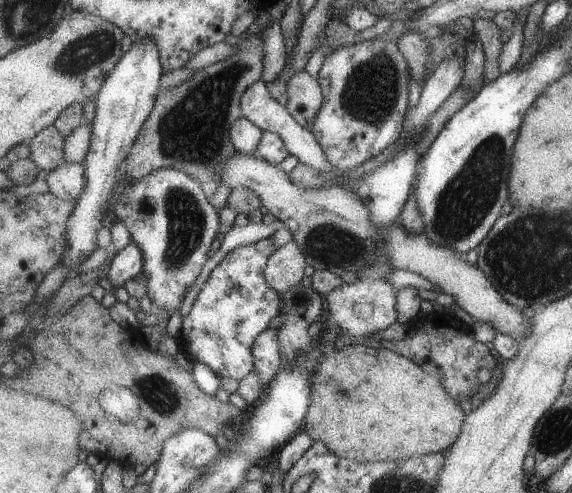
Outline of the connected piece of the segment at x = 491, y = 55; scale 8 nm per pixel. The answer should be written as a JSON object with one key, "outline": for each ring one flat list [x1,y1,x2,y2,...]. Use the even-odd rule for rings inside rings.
{"outline":[[477,18,475,21,475,32,482,40,486,50,486,84,494,84,502,78,500,72,500,56,504,42,502,42,502,28,494,22,494,20,486,20,486,18]]}

